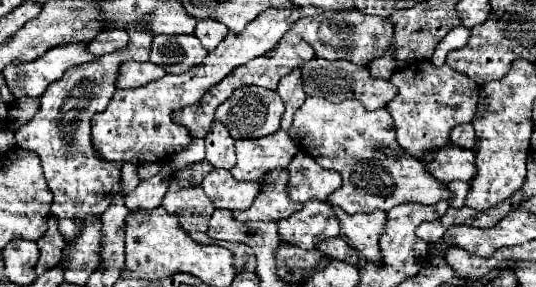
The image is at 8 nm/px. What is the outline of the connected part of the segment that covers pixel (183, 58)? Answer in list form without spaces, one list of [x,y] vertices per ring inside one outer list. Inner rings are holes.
[[[169,34],[155,36],[151,44],[151,62],[161,66],[169,74],[183,74],[189,68],[203,62],[207,50],[193,34]]]

